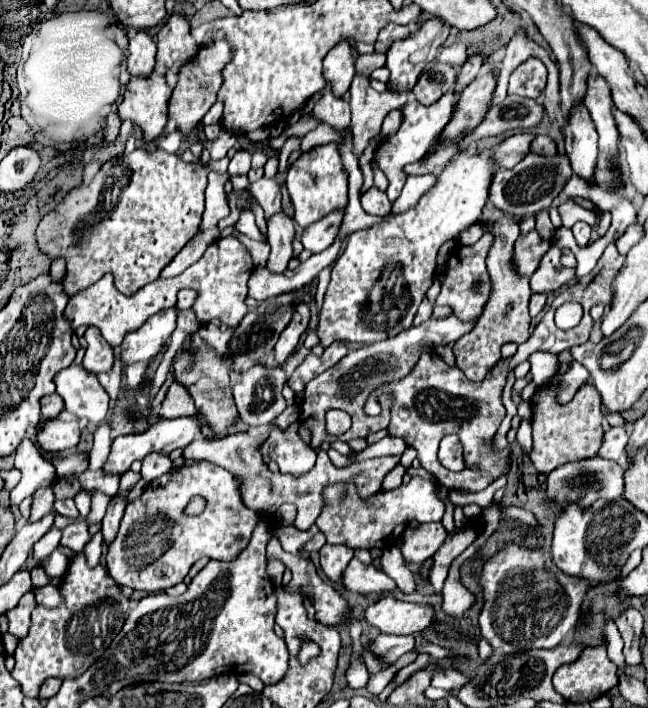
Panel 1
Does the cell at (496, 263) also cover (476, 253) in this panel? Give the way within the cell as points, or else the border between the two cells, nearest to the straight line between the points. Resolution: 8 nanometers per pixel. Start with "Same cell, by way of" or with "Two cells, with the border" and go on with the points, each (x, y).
Two cells, with the border (476, 320), (483, 313), (491, 293), (491, 279), (487, 272), (486, 259), (493, 241), (493, 235), (486, 233)

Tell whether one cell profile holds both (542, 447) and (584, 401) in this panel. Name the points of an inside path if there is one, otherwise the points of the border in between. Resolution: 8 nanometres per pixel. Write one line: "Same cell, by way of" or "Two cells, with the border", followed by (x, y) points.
Same cell, by way of (543, 448)

